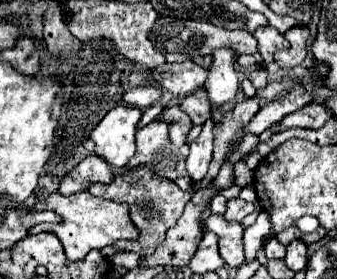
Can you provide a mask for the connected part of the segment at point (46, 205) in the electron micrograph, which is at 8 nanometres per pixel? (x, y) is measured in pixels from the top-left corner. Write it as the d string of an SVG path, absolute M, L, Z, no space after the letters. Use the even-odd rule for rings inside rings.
M53 191L45 201L37 203L31 211L39 211L39 209L49 209L55 211L63 221L57 225L35 225L29 233L41 233L41 231L49 231L53 235L59 237L59 241L63 243L65 255L71 261L83 259L91 249L103 249L107 245L111 245L117 239L137 239L139 231L135 229L135 225L129 219L129 209L123 203L113 203L109 199L103 197L95 197L87 191L83 193L75 193L71 197L63 197L59 191Z

